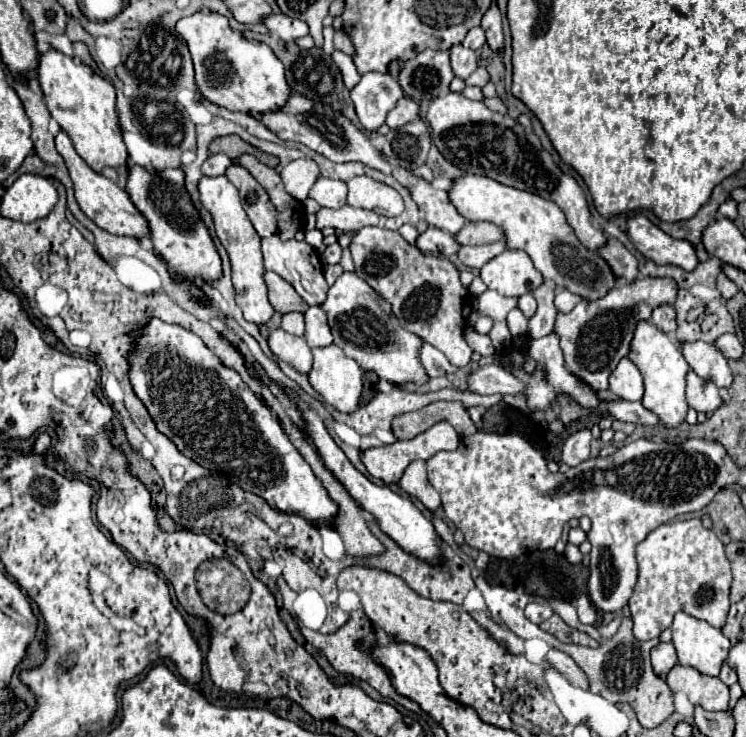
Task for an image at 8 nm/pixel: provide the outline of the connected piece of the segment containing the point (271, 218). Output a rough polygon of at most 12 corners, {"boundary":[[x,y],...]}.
{"boundary":[[232,164],[226,178],[262,238],[276,234],[276,208],[246,168]]}

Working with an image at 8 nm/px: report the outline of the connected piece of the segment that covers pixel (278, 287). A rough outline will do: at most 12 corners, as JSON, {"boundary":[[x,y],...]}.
{"boundary":[[266,272],[276,312],[306,312],[308,304],[274,272]]}

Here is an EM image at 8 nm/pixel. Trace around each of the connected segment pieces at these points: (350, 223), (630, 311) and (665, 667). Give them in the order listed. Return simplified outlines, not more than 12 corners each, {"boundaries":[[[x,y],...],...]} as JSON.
{"boundaries":[[[354,206],[320,208],[316,230],[358,232],[378,214]],[[642,278],[558,312],[566,370],[594,392],[628,356],[638,320],[674,304]],[[674,646],[652,648],[652,668],[658,676],[678,664]]]}

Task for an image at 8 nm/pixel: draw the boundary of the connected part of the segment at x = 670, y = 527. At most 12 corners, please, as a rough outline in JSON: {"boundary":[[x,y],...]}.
{"boundary":[[700,518],[638,546],[634,638],[726,624],[730,562]]}

